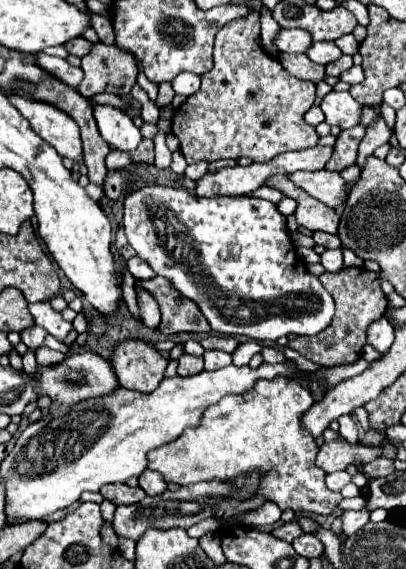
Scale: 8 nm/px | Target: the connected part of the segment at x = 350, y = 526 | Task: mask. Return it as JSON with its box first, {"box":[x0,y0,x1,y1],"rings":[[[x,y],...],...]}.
{"box":[341,510,369,536],"rings":[[[345,510],[341,514],[341,522],[343,522],[343,534],[351,536],[369,522],[369,512],[367,510]]]}

